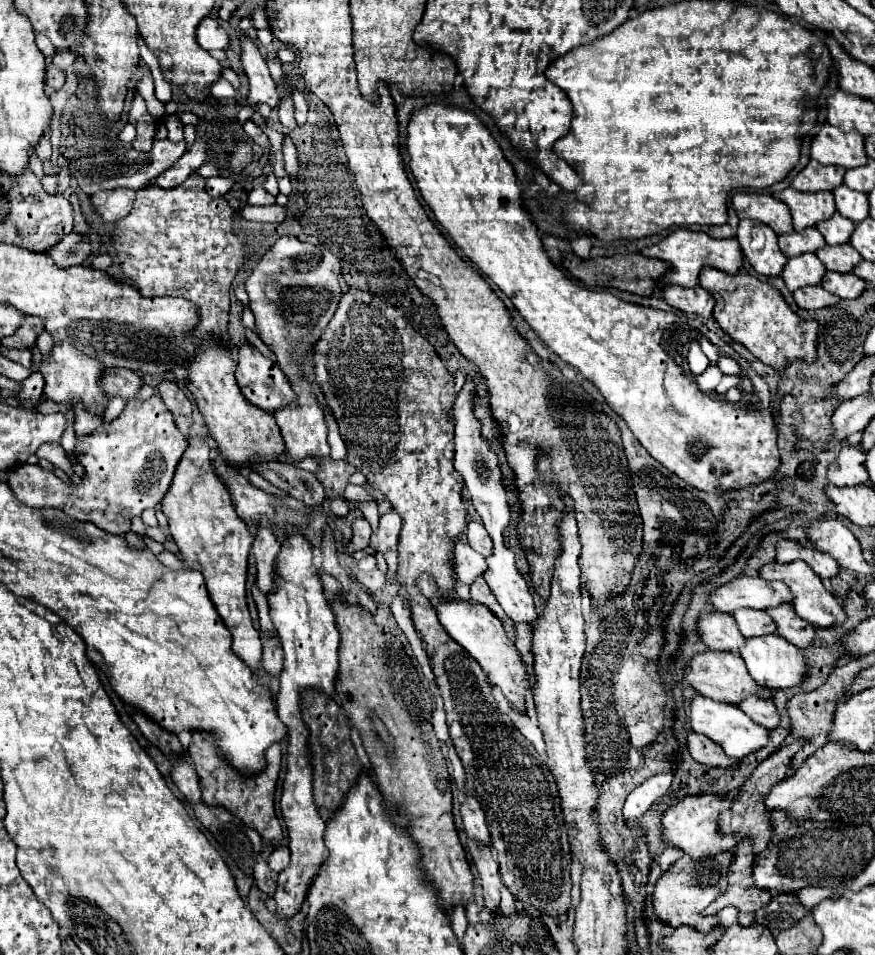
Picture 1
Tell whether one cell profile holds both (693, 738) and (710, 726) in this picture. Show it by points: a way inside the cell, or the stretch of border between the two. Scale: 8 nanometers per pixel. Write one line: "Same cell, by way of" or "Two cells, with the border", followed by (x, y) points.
Two cells, with the border (689, 730), (707, 736), (712, 742), (721, 746), (726, 756), (739, 760)

